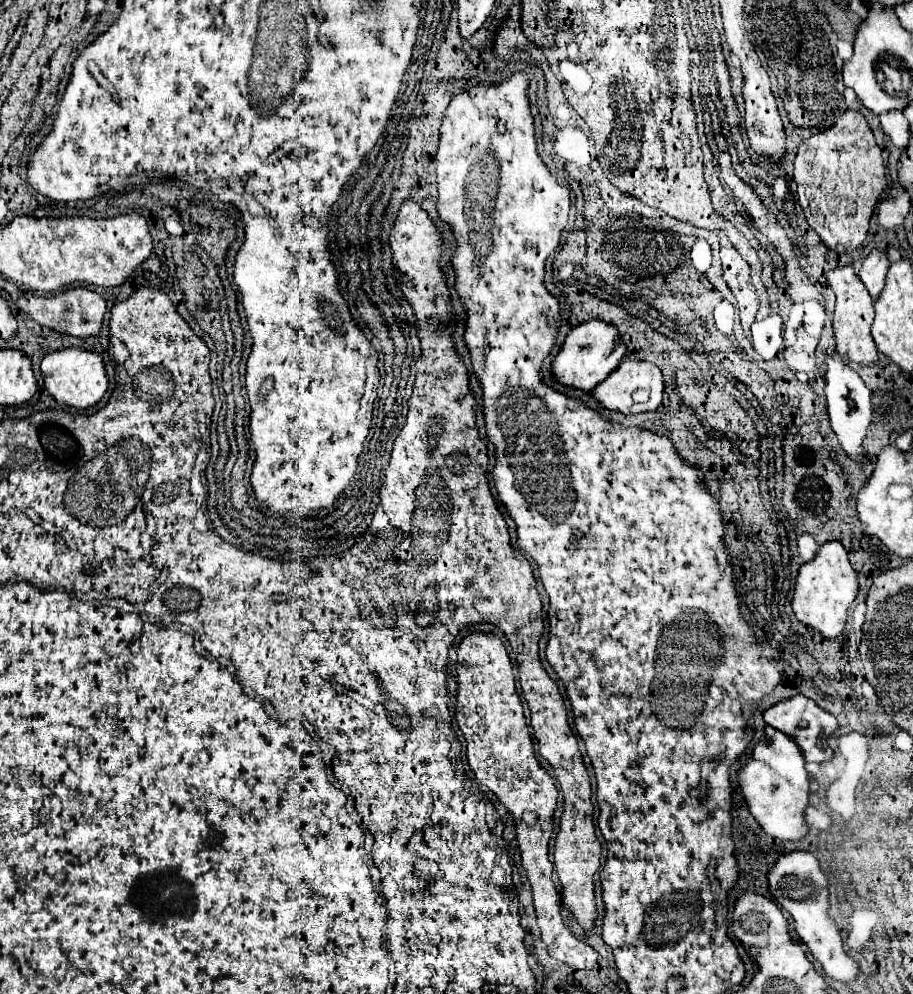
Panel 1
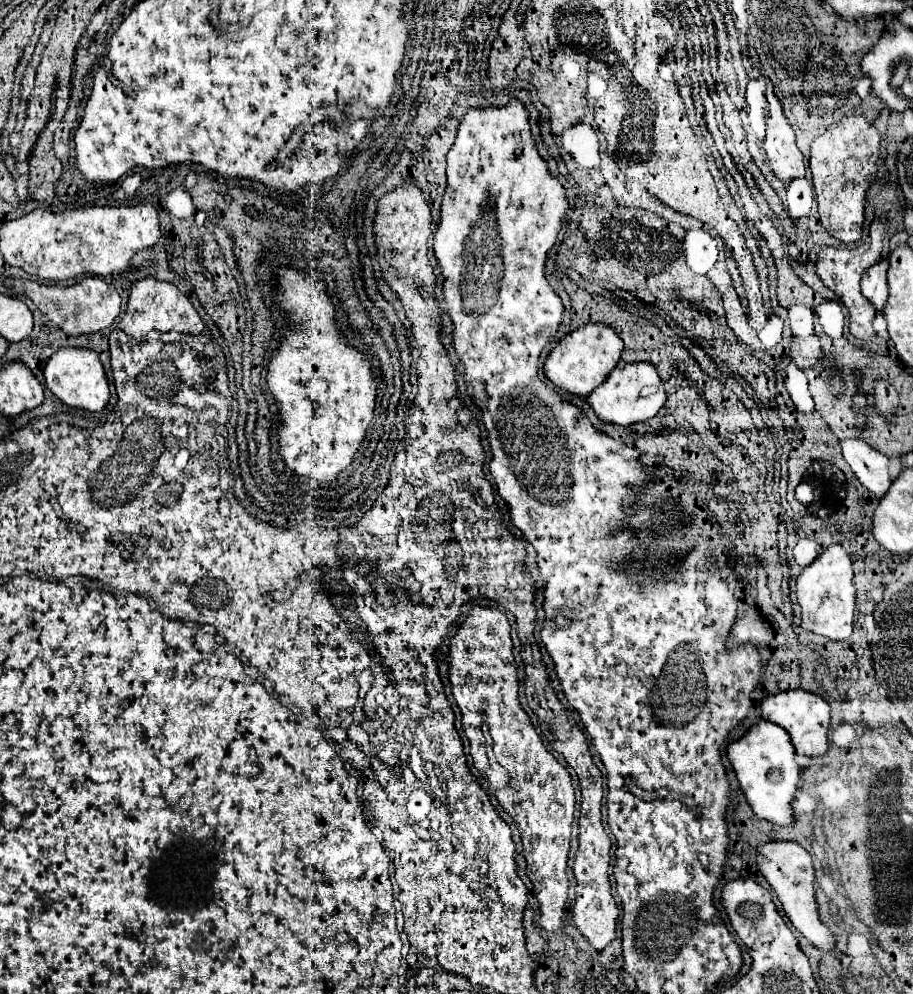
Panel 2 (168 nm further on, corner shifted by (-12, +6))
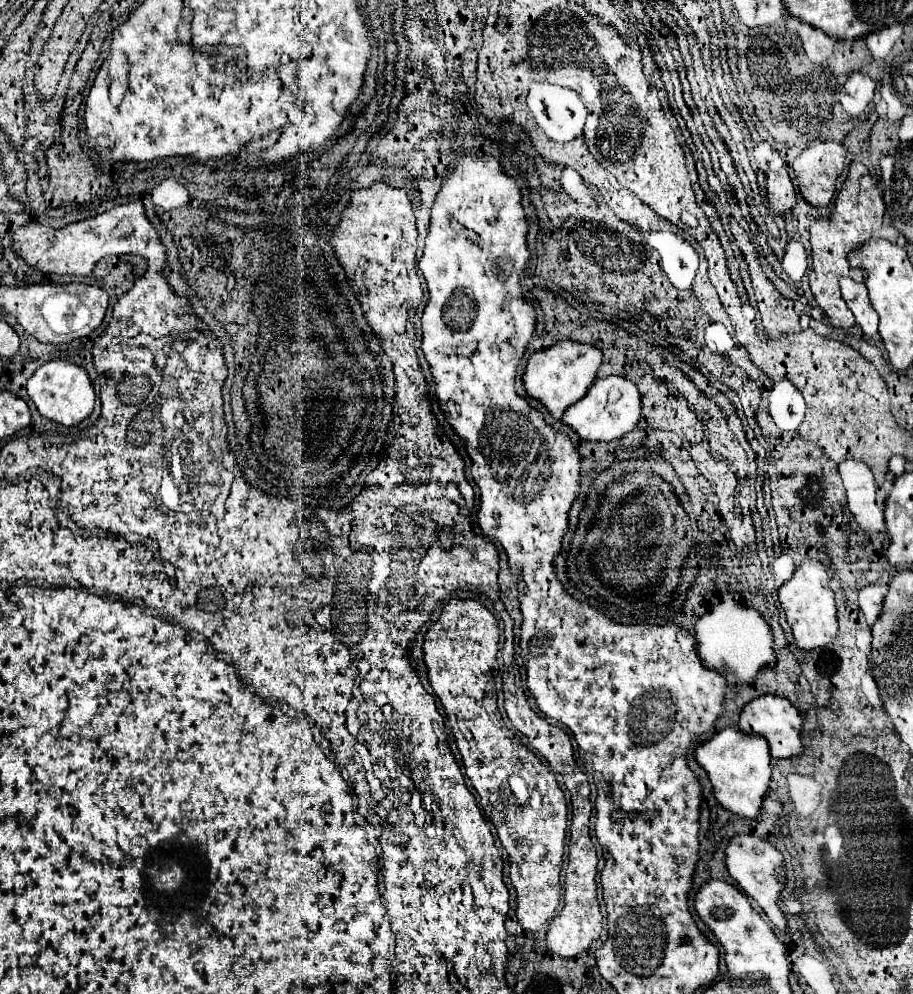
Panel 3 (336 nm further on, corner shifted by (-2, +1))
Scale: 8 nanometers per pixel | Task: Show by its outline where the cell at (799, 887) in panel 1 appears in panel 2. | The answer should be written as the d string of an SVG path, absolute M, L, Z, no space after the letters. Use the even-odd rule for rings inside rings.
M786 840L766 842L766 844L758 846L756 868L766 878L766 882L772 886L772 890L776 892L792 926L804 938L808 938L816 948L820 948L824 952L834 952L834 936L830 934L828 926L824 926L822 920L818 918L818 906L814 902L816 886L814 886L814 868L812 868L810 854L798 842L786 842Z

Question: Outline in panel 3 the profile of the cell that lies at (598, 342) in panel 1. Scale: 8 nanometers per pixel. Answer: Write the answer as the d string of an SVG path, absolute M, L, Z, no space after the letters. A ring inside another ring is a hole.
M560 339L548 349L536 351L524 373L524 389L530 397L542 401L554 419L560 419L566 407L574 405L586 395L586 389L594 383L598 367L602 365L602 351L588 343L578 343L572 339Z

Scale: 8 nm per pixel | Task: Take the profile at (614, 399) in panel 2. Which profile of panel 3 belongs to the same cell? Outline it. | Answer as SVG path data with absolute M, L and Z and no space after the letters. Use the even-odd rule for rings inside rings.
M628 377L596 379L588 393L564 411L562 421L570 425L584 441L614 441L636 427L642 417L642 395Z

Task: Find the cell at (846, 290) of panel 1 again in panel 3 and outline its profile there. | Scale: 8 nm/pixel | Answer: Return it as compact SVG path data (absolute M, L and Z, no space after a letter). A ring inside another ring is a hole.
M852 163L850 173L842 189L838 191L834 211L828 221L814 221L810 227L810 243L812 243L812 271L810 271L810 289L818 301L818 305L828 315L830 323L840 329L854 327L854 315L846 307L838 281L843 275L866 275L864 269L854 269L848 261L848 253L860 245L864 245L868 239L872 239L874 229L882 227L884 217L884 201L882 201L882 189L878 183L870 177L870 171L862 163Z

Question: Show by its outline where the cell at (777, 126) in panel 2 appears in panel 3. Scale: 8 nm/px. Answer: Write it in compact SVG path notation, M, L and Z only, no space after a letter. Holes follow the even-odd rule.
M774 151L768 165L768 201L776 213L786 213L796 203L796 191L788 175L788 167L778 151Z

